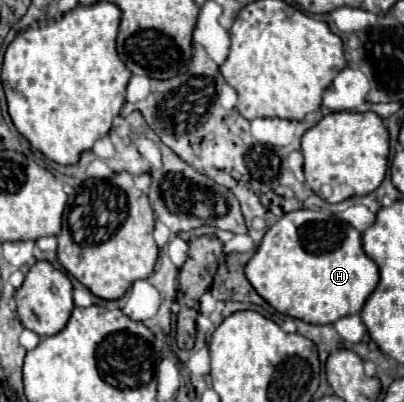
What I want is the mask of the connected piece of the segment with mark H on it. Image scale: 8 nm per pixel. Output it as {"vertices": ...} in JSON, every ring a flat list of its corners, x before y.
{"vertices":[[294,210,284,214,274,226,268,228,254,256,244,266,246,278,252,288,278,312,300,318,310,324,332,324,342,316,358,314,366,298,378,284,378,266,362,250,362,236,348,222,338,220,332,212,326,214,324,234,324,212,322,210]]}

